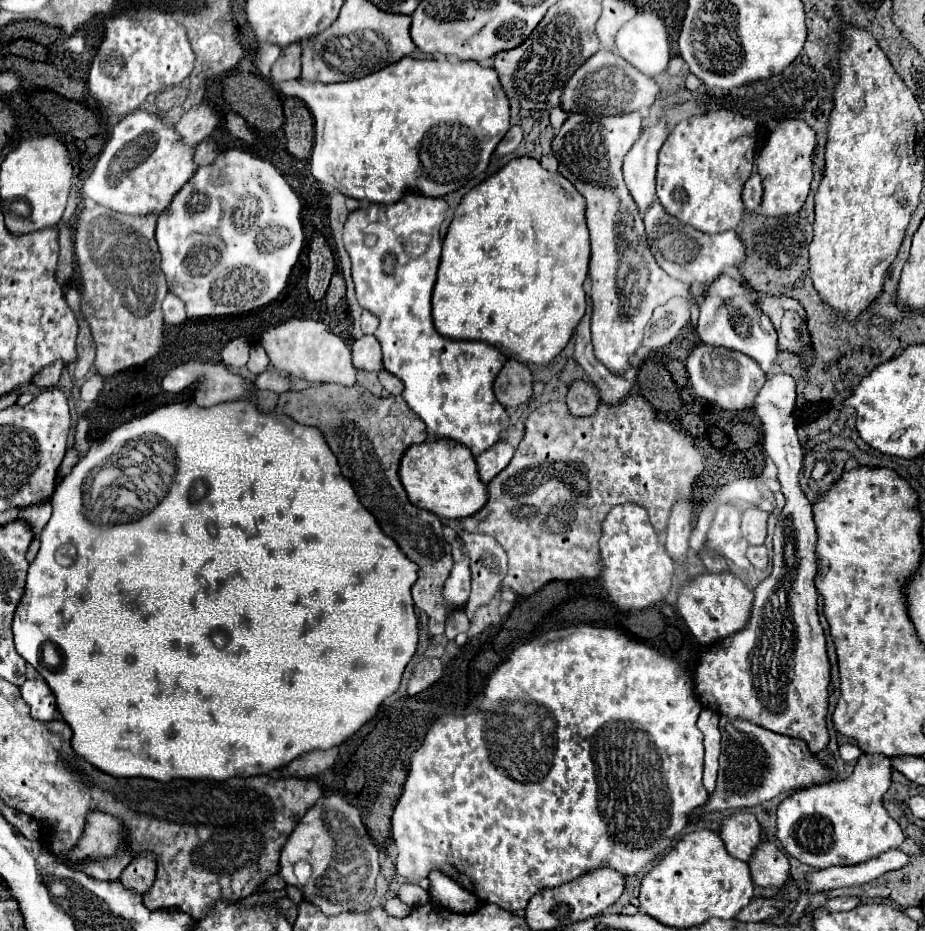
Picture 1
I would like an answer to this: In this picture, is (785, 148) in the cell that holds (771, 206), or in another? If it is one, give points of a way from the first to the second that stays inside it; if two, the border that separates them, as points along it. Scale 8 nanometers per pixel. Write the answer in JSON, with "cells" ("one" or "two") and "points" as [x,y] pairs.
{"cells":"one","points":[[771,204],[772,187],[778,179]]}

